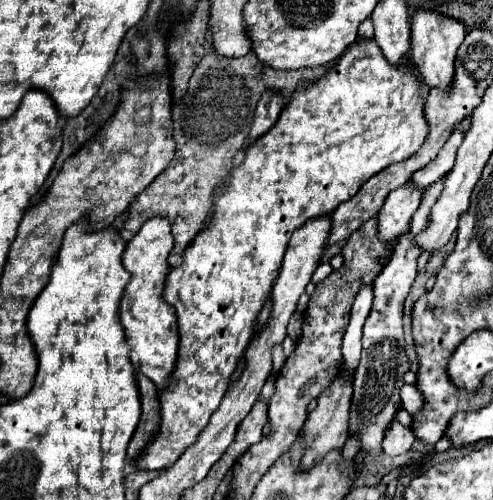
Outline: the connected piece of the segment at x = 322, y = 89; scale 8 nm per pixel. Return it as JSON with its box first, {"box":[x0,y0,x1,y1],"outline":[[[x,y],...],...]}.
{"box":[134,38,428,470],"outline":[[[358,38],[332,72],[312,86],[296,90],[272,130],[246,148],[246,158],[234,168],[234,172],[230,172],[228,184],[218,188],[214,196],[216,208],[212,220],[186,248],[182,266],[170,270],[166,278],[162,296],[176,310],[180,334],[178,360],[168,384],[158,388],[160,430],[134,460],[136,468],[162,470],[172,466],[208,426],[210,416],[224,398],[230,376],[254,334],[256,316],[278,278],[292,232],[310,218],[334,212],[336,206],[350,200],[368,178],[394,162],[410,158],[424,144],[428,126],[424,120],[420,86],[422,80],[416,70],[388,64],[374,40]]]}

